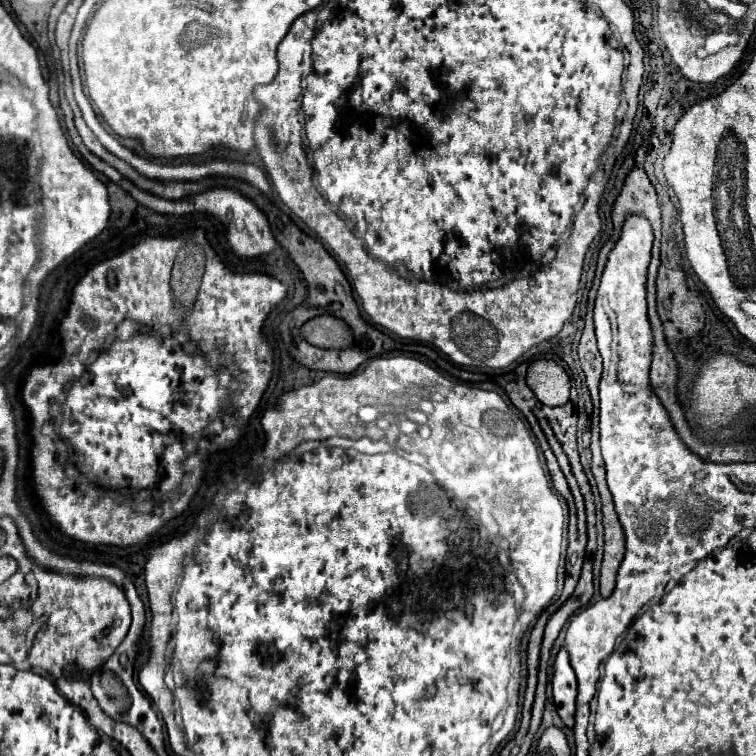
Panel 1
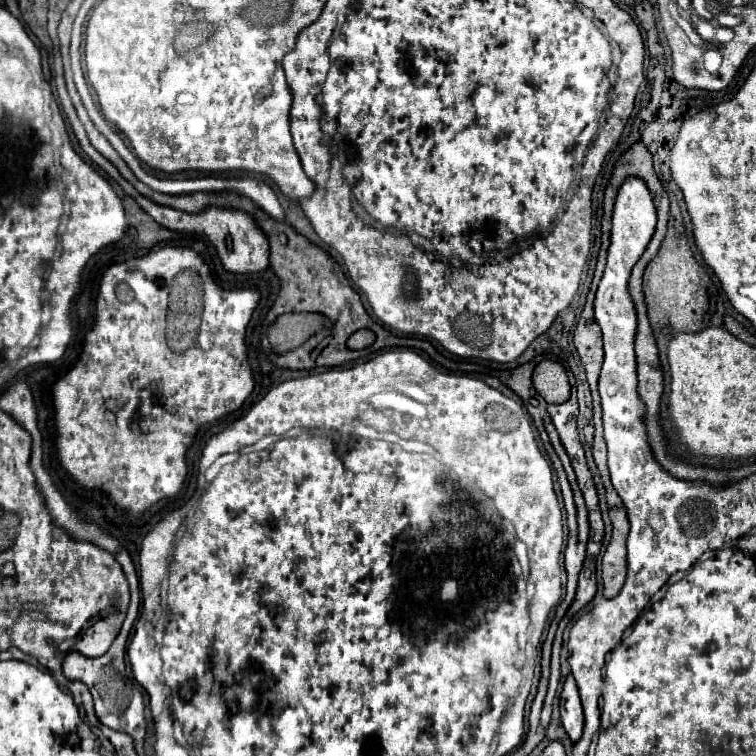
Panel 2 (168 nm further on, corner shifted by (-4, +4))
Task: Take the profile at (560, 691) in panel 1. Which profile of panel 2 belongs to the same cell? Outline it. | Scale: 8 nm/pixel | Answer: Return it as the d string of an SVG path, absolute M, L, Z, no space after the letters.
M571 674L567 676L563 684L563 692L561 692L561 720L569 738L577 742L583 732L583 708L581 708L579 688Z

